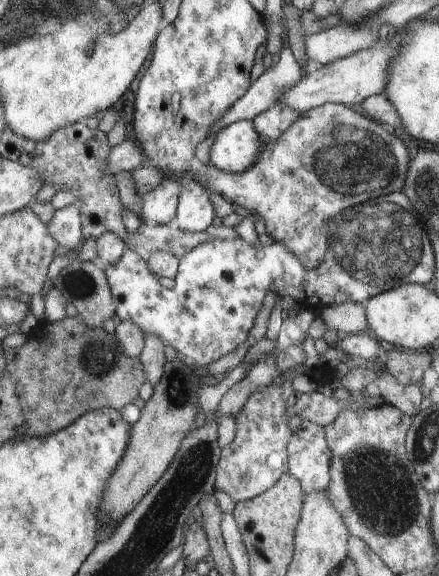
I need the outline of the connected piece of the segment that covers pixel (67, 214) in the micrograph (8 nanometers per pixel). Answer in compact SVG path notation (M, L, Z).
M71 204L60 210L54 210L52 219L48 224L48 233L55 242L73 250L81 238L81 221L76 204Z

